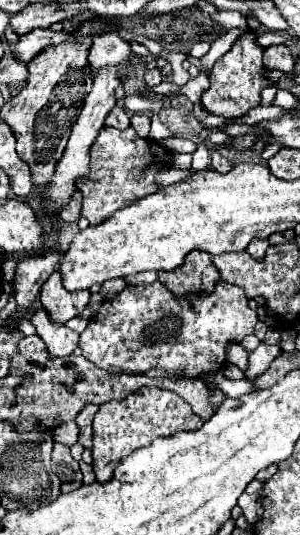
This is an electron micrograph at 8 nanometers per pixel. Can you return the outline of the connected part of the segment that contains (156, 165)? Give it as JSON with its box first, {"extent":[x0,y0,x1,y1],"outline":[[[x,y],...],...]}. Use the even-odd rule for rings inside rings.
{"extent":[79,127,171,225],"outline":[[[113,127],[101,129],[91,149],[91,173],[79,185],[79,191],[83,193],[81,217],[87,217],[91,225],[97,225],[105,221],[105,217],[111,217],[117,209],[123,209],[125,205],[131,205],[145,195],[151,195],[157,189],[155,173],[169,167],[169,159],[171,155],[161,149],[159,143],[151,139],[141,139],[133,127],[125,131]]]}

